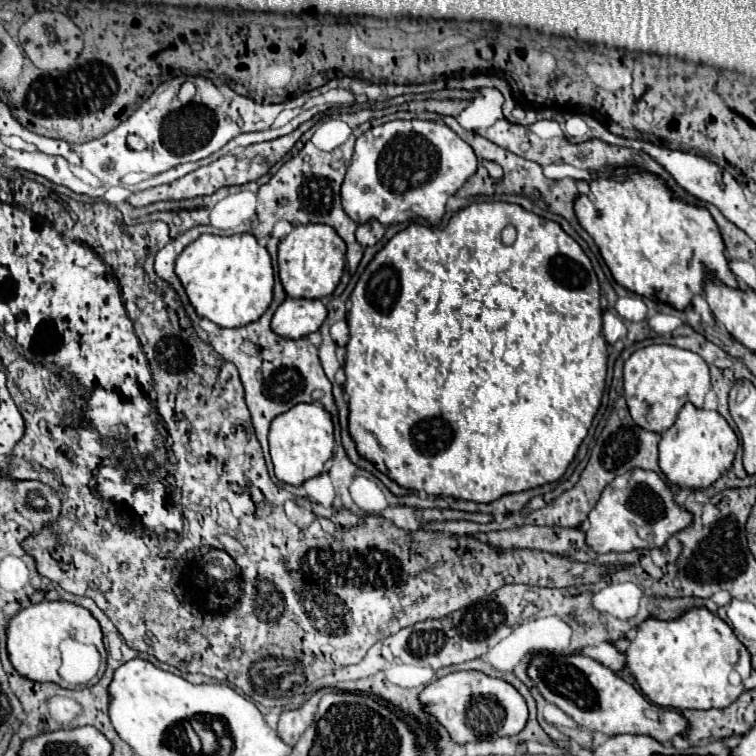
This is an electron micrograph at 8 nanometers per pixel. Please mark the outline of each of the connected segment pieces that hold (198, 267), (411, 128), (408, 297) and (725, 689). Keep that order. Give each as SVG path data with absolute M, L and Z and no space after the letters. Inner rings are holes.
M248 232L234 236L198 236L176 258L176 274L198 316L224 328L238 328L254 322L272 302L274 270L270 254Z
M392 120L366 130L356 140L346 178L342 206L356 224L376 218L384 226L424 218L438 224L446 200L476 172L474 150L446 124L426 120Z
M474 202L458 210L444 228L410 224L372 258L350 294L350 302L350 340L346 344L344 362L344 392L348 394L350 408L348 420L360 456L374 462L380 472L408 490L424 490L428 496L454 496L474 502L492 502L508 492L522 492L556 482L566 472L600 406L606 380L608 344L602 336L600 286L592 272L590 258L584 254L580 244L560 228L558 222L528 212L518 204ZM508 224L518 230L518 238L510 246L500 240L500 232Z
M688 608L674 620L646 618L624 652L626 666L646 698L662 708L726 708L742 692L742 680L750 676L750 654L732 628L708 608Z

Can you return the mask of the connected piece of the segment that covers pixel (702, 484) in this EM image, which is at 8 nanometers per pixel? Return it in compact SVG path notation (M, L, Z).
M686 402L676 418L676 422L662 434L660 440L660 468L668 482L680 488L706 488L714 484L732 466L734 454L738 450L738 436L716 410L696 408Z

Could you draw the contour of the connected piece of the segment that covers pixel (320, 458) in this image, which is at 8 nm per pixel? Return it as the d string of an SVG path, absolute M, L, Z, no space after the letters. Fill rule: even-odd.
M300 402L272 420L268 440L270 440L270 454L272 454L276 478L286 484L300 486L304 480L318 476L324 470L326 460L332 456L332 448L334 448L332 416L318 402L312 404Z

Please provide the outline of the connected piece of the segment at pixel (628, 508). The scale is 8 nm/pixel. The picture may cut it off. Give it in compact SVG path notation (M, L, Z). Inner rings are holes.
M634 468L616 476L590 510L586 542L596 552L630 552L636 548L662 548L670 536L692 524L692 512L674 500L670 486L652 470Z

